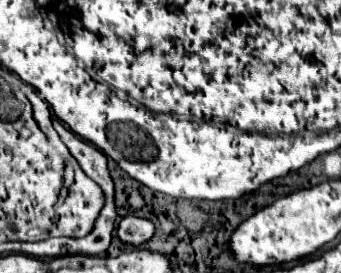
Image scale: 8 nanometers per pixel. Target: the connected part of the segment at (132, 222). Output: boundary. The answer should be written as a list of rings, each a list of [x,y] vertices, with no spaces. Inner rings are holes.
[[[124,217],[118,225],[116,235],[120,237],[122,243],[136,247],[154,235],[154,225],[140,217]]]

